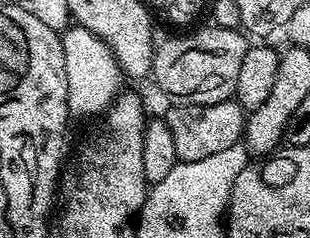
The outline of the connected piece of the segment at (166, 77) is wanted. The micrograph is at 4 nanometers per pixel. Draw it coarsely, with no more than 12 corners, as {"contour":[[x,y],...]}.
{"contour":[[214,25],[158,40],[151,75],[172,100],[232,98],[249,39]]}

